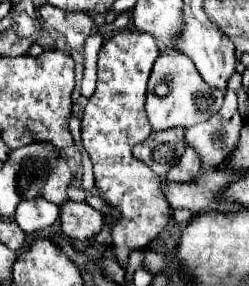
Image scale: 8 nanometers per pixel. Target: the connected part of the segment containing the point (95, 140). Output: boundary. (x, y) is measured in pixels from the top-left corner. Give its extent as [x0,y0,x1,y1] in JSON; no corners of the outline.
[81,31,171,267]

